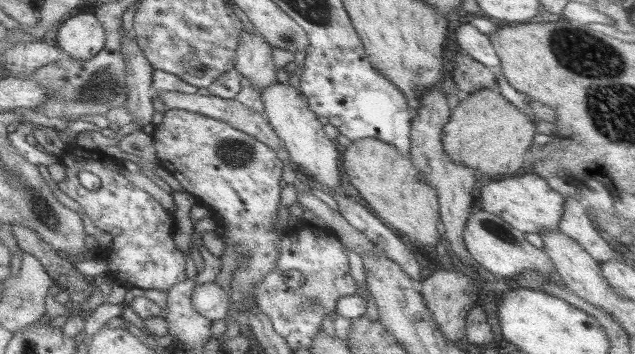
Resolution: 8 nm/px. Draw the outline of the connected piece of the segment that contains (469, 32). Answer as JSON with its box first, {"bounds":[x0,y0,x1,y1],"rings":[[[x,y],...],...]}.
{"bounds":[455,24,500,70],"rings":[[[463,24],[455,30],[455,44],[459,46],[461,54],[479,62],[486,68],[493,70],[500,67],[499,58],[488,36],[479,32],[471,24]]]}

